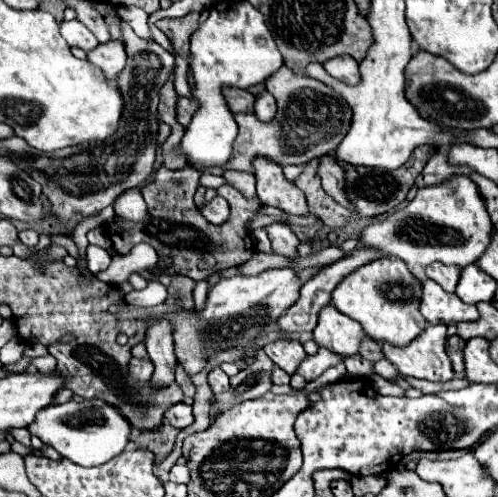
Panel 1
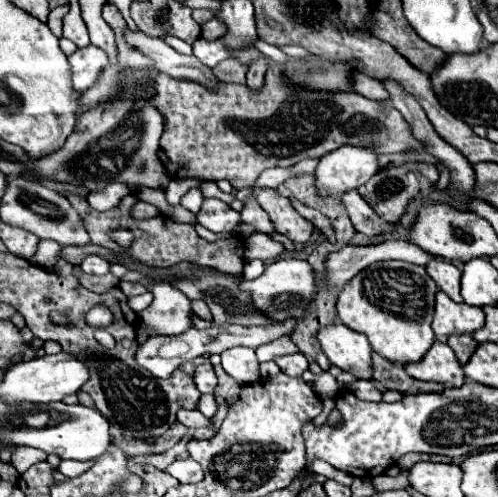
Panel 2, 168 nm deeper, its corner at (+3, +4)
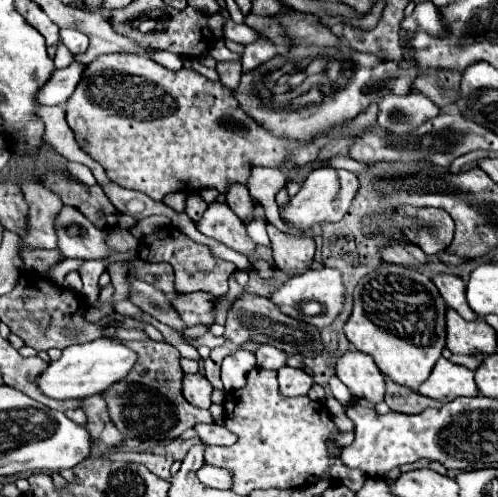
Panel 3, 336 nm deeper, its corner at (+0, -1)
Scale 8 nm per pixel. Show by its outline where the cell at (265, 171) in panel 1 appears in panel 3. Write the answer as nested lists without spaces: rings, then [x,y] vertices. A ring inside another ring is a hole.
[[[267,224],[271,248],[273,248],[273,260],[275,266],[289,276],[303,274],[309,270],[313,256],[315,256],[315,242],[309,236],[289,236],[279,232],[273,224]]]

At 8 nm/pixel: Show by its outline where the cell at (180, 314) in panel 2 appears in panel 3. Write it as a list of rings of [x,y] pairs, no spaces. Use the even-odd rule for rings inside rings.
[[[193,292],[193,294],[177,296],[173,304],[179,316],[183,316],[183,322],[187,326],[195,326],[195,324],[211,326],[215,322],[215,314],[213,314],[215,298],[207,292]]]

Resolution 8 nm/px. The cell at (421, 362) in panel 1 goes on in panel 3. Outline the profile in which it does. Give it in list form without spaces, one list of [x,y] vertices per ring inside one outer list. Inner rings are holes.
[[[439,358],[427,384],[423,384],[423,388],[419,392],[423,396],[435,398],[443,404],[451,402],[459,396],[477,396],[479,394],[477,384],[473,380],[473,372],[463,366],[455,366],[445,358]]]

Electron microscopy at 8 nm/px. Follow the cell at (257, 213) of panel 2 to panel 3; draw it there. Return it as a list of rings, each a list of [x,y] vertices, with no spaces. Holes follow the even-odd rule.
[[[231,182],[231,184],[227,186],[225,196],[227,196],[227,206],[229,206],[241,220],[251,218],[255,204],[253,204],[253,200],[251,200],[251,196],[249,196],[249,192],[247,192],[247,188],[245,188],[243,184]]]

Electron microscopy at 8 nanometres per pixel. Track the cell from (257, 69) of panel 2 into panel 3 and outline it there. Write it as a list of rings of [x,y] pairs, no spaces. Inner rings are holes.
[[[259,34],[259,38],[255,42],[251,42],[251,44],[247,44],[243,54],[241,54],[243,70],[247,72],[251,68],[257,68],[259,64],[271,60],[275,54],[277,54],[277,46],[265,34]]]

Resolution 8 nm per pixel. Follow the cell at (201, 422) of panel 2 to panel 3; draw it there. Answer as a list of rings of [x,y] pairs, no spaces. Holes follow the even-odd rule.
[[[197,424],[195,432],[205,444],[213,444],[213,446],[231,446],[237,442],[237,436],[233,432],[217,424]]]

